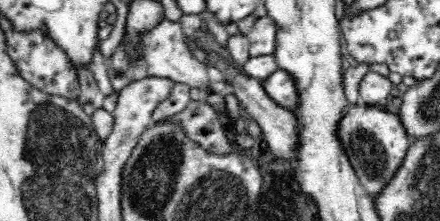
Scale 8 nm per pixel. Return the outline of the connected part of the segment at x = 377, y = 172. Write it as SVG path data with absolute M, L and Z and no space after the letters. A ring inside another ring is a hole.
M348 103L337 125L339 128L335 130L335 134L339 137L349 162L353 165L363 188L375 199L375 196L379 196L379 192L391 182L412 143L401 119L397 113L377 104Z

